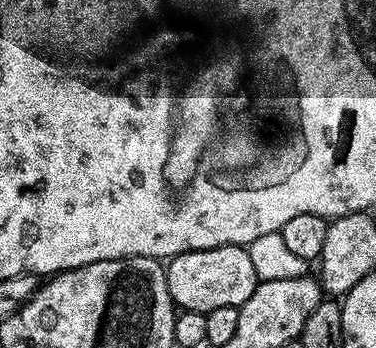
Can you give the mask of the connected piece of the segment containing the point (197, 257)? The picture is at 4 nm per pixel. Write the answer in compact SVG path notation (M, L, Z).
M224 243L204 251L186 251L166 264L167 288L176 308L184 311L208 312L222 307L240 307L261 281L249 261L246 246Z

